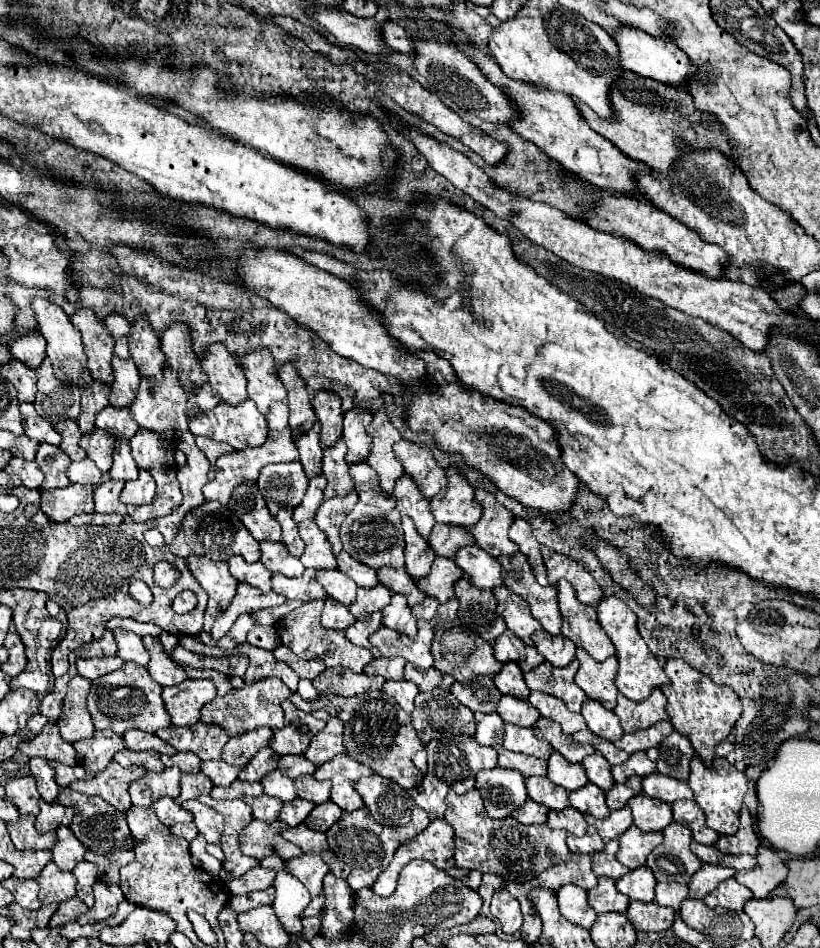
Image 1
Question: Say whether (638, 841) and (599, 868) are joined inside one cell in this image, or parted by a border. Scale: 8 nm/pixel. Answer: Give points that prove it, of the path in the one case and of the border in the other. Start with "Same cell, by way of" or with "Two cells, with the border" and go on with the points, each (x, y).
Two cells, with the border (618, 839), (619, 849), (617, 858), (621, 861), (621, 864), (624, 864), (630, 871)

